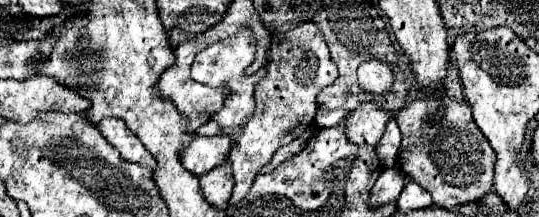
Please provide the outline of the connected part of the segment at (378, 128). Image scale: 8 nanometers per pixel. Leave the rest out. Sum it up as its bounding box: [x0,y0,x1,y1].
[346,104,390,146]

